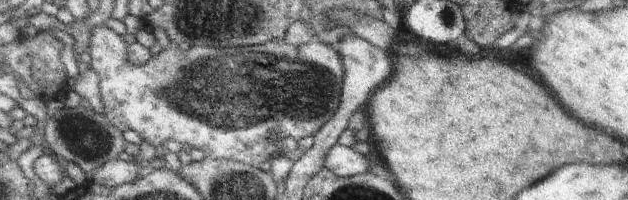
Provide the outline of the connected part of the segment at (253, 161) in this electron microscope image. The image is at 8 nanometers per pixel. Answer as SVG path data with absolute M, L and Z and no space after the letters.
M102 23L93 28L89 52L92 61L89 64L100 77L104 117L122 133L136 131L152 147L160 147L168 139L175 139L183 146L201 149L210 159L234 160L260 168L260 163L272 160L285 148L283 140L275 139L274 133L296 140L315 135L336 113L341 100L342 57L336 49L318 39L299 47L288 45L283 40L271 40L258 44L258 47L214 49L190 46L186 51L170 44L144 65L133 65L128 61L127 46L124 37Z

